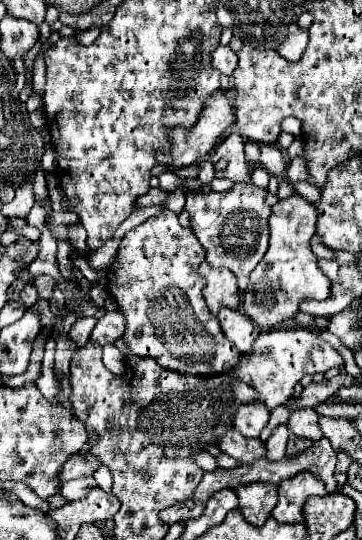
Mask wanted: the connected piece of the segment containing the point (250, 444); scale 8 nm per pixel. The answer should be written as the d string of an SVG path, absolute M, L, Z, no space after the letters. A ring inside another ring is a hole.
M229 430L221 440L219 448L237 458L239 462L253 462L259 458L265 458L265 442L259 438L243 438L237 430Z

